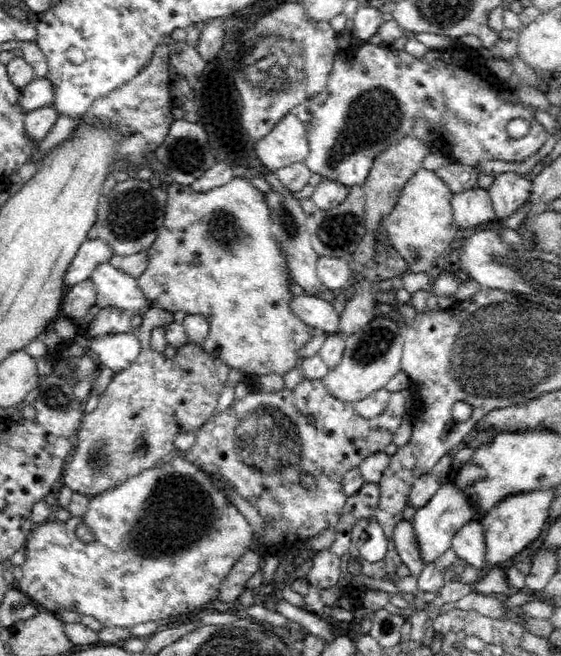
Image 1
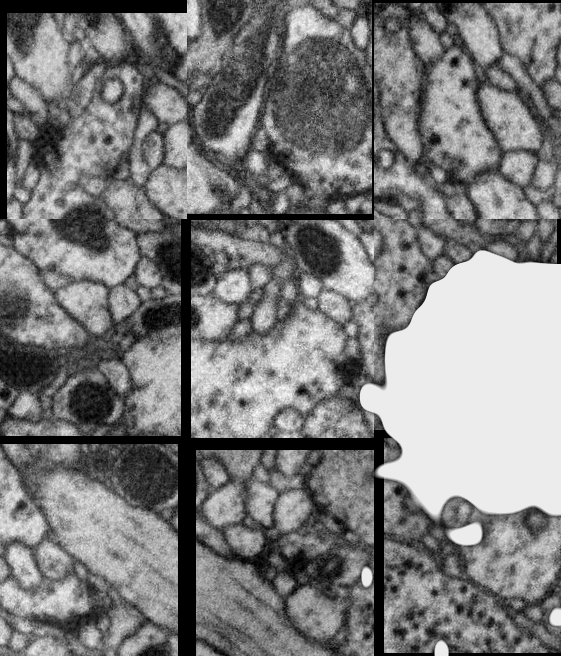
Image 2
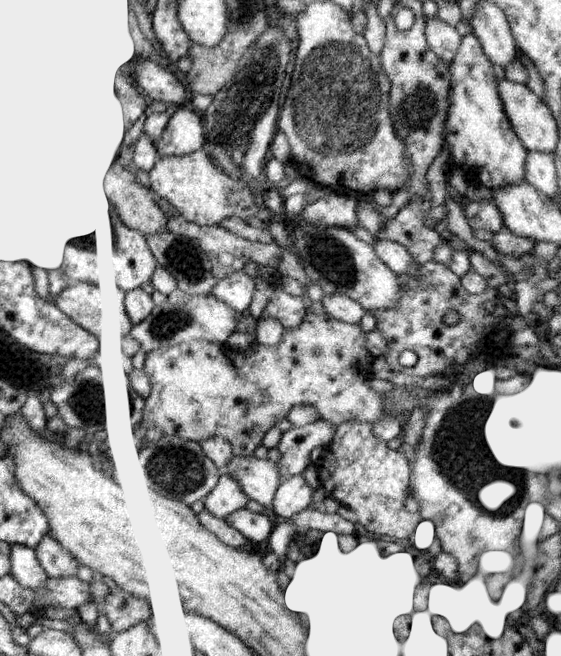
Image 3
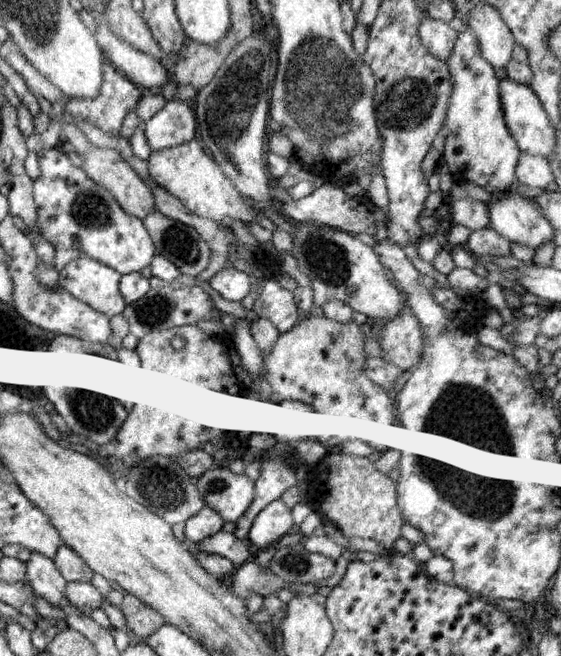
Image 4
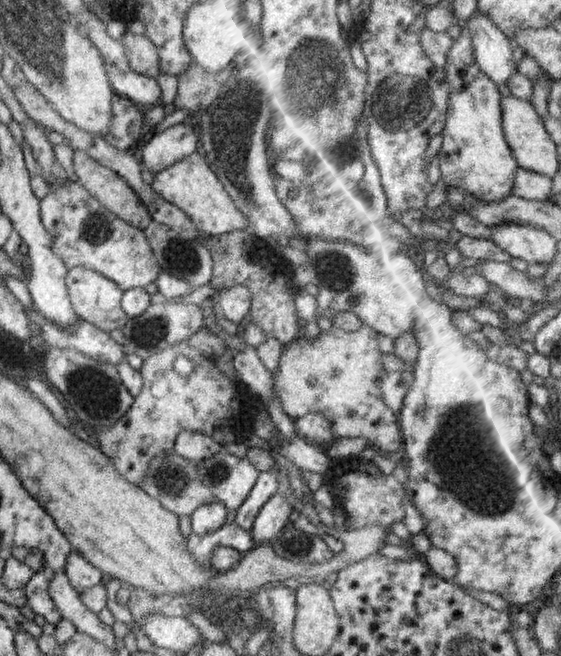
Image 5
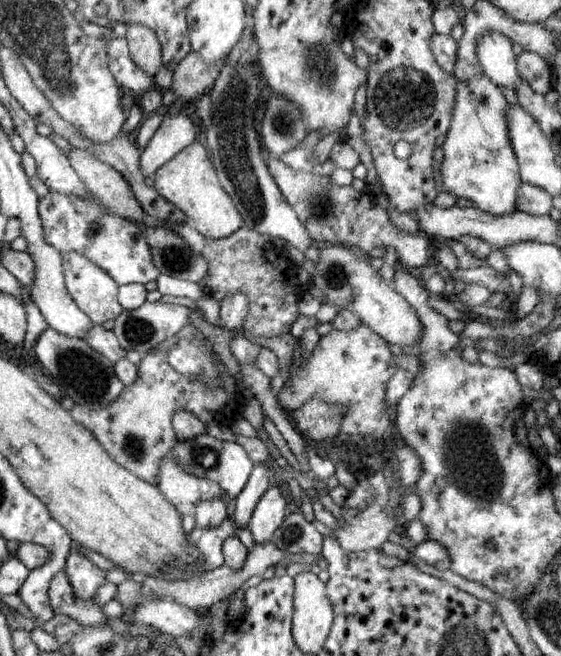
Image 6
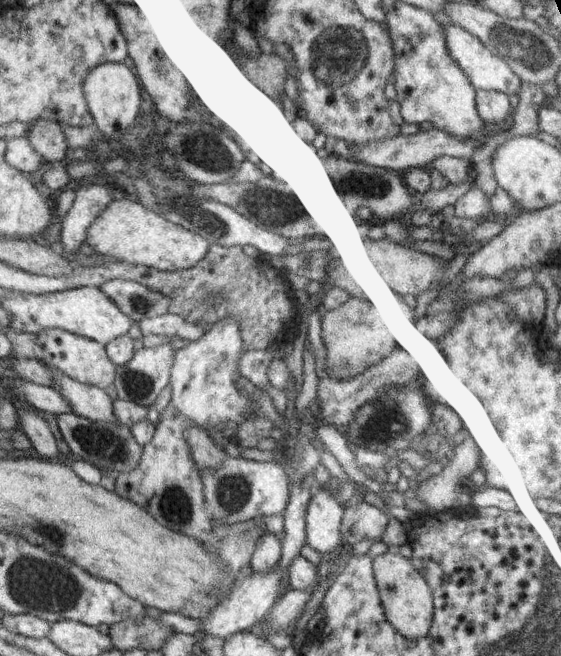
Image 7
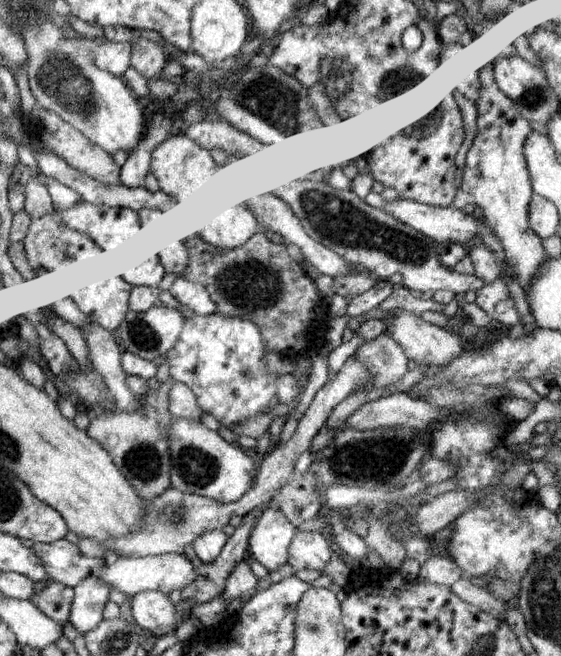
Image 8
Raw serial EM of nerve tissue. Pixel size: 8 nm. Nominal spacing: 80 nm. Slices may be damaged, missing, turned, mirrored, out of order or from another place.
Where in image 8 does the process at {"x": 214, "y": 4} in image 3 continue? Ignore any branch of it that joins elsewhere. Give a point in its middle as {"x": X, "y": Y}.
{"x": 219, "y": 26}

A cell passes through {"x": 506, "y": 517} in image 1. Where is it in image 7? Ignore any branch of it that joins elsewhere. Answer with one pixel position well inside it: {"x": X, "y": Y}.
{"x": 484, "y": 70}

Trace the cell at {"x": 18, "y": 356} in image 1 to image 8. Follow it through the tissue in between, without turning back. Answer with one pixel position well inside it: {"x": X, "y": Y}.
{"x": 320, "y": 646}

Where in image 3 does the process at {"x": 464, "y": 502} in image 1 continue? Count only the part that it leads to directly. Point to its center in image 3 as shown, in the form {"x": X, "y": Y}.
{"x": 525, "y": 211}

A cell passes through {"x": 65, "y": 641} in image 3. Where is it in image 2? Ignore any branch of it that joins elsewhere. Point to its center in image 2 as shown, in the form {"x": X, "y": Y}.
{"x": 49, "y": 651}

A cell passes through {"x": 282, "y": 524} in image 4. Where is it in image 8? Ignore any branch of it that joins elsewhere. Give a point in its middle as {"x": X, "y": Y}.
{"x": 274, "y": 533}

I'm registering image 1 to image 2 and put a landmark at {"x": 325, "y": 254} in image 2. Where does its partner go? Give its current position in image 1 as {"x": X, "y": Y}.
{"x": 359, "y": 362}

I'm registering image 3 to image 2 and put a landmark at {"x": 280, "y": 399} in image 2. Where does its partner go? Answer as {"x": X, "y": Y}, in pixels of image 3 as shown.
{"x": 291, "y": 395}

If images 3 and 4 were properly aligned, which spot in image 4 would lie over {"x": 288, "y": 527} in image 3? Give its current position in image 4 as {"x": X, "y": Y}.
{"x": 272, "y": 550}

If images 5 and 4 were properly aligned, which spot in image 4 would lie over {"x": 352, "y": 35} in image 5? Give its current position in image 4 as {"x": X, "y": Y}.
{"x": 356, "y": 36}

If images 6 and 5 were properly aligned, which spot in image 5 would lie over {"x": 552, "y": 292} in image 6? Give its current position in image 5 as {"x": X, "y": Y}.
{"x": 552, "y": 283}

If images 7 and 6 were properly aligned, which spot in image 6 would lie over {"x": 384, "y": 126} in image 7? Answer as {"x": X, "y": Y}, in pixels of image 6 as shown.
{"x": 427, "y": 184}

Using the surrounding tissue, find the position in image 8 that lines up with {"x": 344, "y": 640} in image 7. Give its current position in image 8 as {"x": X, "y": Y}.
{"x": 248, "y": 654}

